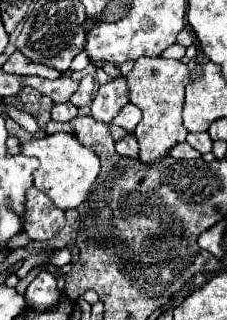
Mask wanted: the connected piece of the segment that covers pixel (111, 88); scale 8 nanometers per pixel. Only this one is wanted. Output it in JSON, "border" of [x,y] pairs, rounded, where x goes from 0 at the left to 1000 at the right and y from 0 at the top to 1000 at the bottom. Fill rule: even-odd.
{"border":[[[502,244],[493,256],[432,275],[432,294],[405,313],[405,369],[423,381],[493,388],[529,338],[564,319],[564,275],[546,244]]]}

